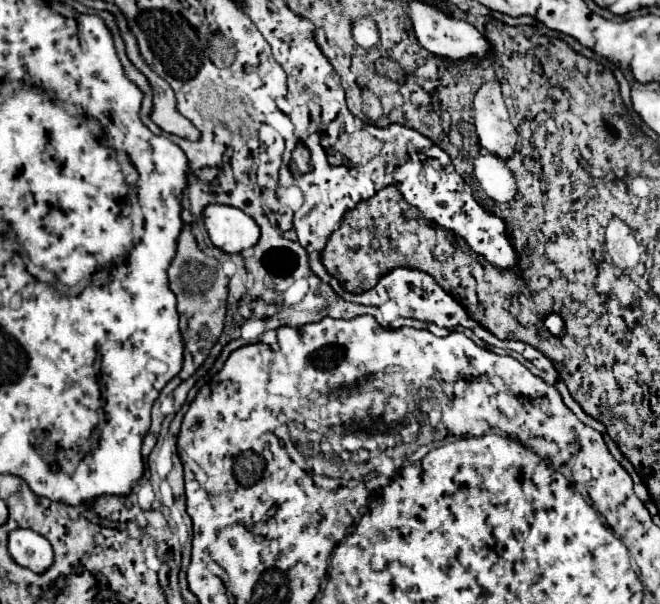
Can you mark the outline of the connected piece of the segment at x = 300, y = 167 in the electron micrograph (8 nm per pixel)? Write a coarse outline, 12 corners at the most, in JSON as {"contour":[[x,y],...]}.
{"contour":[[298,142],[292,152],[290,170],[294,176],[312,172],[310,150]]}

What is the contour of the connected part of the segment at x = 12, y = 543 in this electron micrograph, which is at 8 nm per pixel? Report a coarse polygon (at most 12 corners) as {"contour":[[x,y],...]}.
{"contour":[[28,528],[8,534],[16,564],[44,572],[54,560],[50,542]]}

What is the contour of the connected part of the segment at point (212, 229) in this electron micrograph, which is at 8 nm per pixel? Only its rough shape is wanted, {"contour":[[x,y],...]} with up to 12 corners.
{"contour":[[208,204],[212,244],[238,254],[258,242],[258,224],[240,208]]}

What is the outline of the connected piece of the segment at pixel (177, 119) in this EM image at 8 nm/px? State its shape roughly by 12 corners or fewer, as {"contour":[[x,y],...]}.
{"contour":[[128,44],[130,62],[152,86],[152,122],[168,134],[196,140],[198,130],[174,104],[174,92]]}

